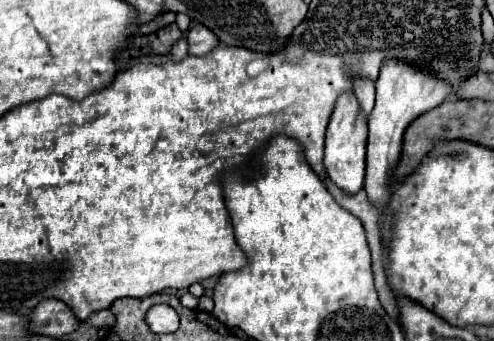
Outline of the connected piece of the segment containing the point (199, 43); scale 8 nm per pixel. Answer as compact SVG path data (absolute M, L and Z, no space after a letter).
M194 24L194 26L190 28L190 32L188 32L188 44L190 44L188 52L194 54L194 56L204 56L204 54L208 54L218 42L220 42L220 40L216 38L216 34L214 34L210 28L202 26L202 24Z

